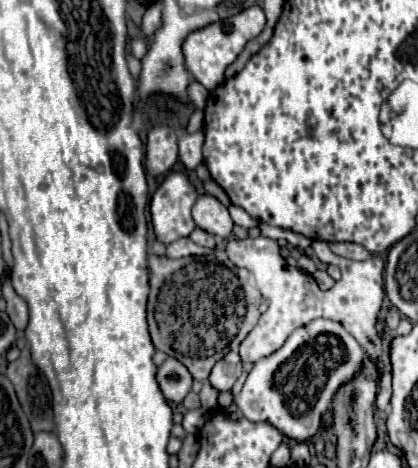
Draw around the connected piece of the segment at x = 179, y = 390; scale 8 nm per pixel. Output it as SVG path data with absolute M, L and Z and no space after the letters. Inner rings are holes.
M166 357L166 361L162 365L158 365L156 381L158 381L162 395L170 403L182 403L182 399L192 389L190 371L178 359L172 359L172 357Z

